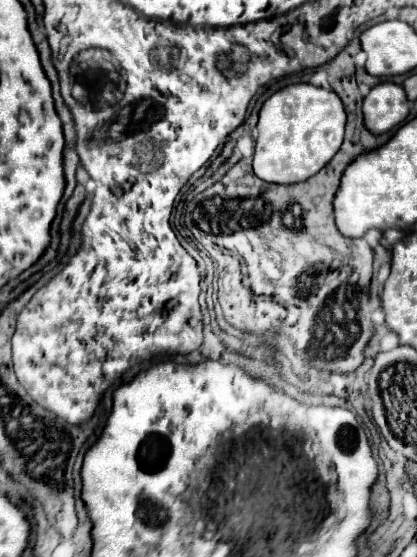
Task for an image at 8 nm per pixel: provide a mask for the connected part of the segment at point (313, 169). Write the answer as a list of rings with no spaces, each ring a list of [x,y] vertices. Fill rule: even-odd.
[[[298,82],[274,92],[260,110],[256,124],[254,172],[274,184],[294,184],[314,176],[340,150],[346,110],[334,90]]]

